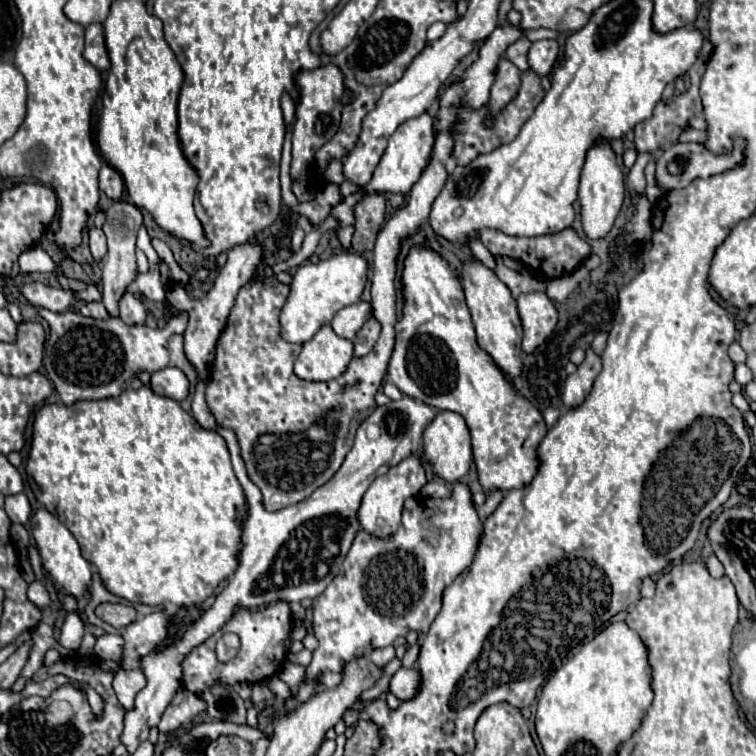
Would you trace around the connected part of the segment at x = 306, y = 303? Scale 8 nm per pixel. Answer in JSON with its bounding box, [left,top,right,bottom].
[280,252,368,344]

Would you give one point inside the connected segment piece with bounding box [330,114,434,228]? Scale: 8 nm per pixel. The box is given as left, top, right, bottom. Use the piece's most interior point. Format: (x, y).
(409, 148)

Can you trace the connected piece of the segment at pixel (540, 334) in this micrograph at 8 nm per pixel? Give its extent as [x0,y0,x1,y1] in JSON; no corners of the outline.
[518,292,558,352]

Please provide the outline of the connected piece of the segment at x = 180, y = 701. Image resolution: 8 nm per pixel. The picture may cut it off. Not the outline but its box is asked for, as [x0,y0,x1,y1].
[158,688,206,734]

